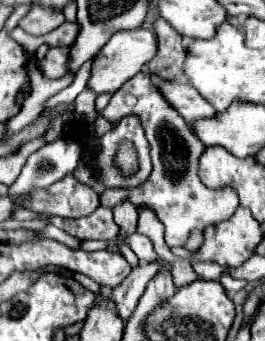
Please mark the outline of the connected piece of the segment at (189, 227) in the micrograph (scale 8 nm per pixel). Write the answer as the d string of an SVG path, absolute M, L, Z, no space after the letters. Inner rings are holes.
M137 73L135 77L131 77L103 109L103 117L113 125L113 129L117 127L117 121L121 121L127 115L137 115L145 129L145 137L151 145L153 171L151 177L139 187L107 189L107 193L101 195L101 205L113 207L119 201L129 199L137 207L143 205L153 209L165 225L165 241L169 247L185 247L193 231L203 233L207 225L215 225L233 215L235 207L239 205L237 195L221 195L217 189L209 189L199 181L197 159L205 147L191 133L187 121L163 99L159 89L151 83L149 75L145 73Z

